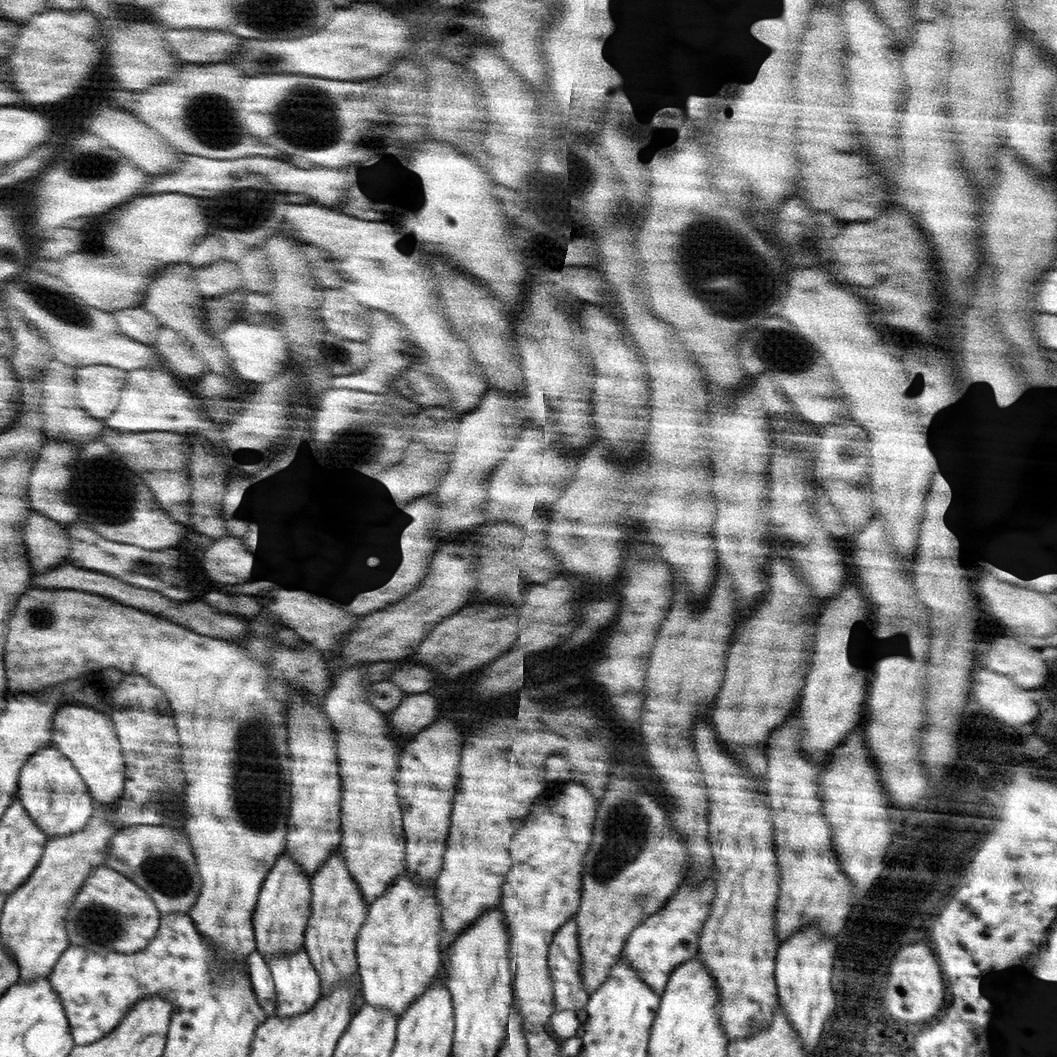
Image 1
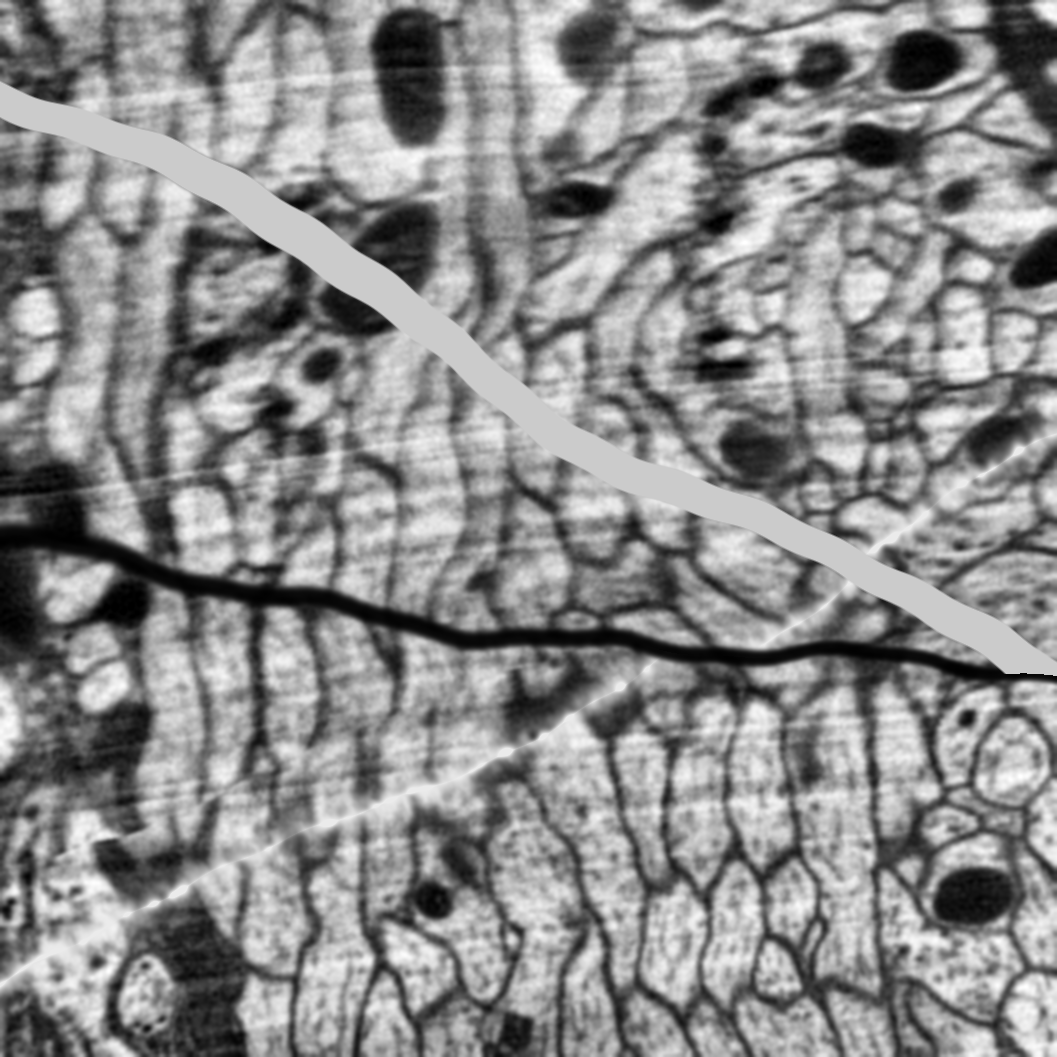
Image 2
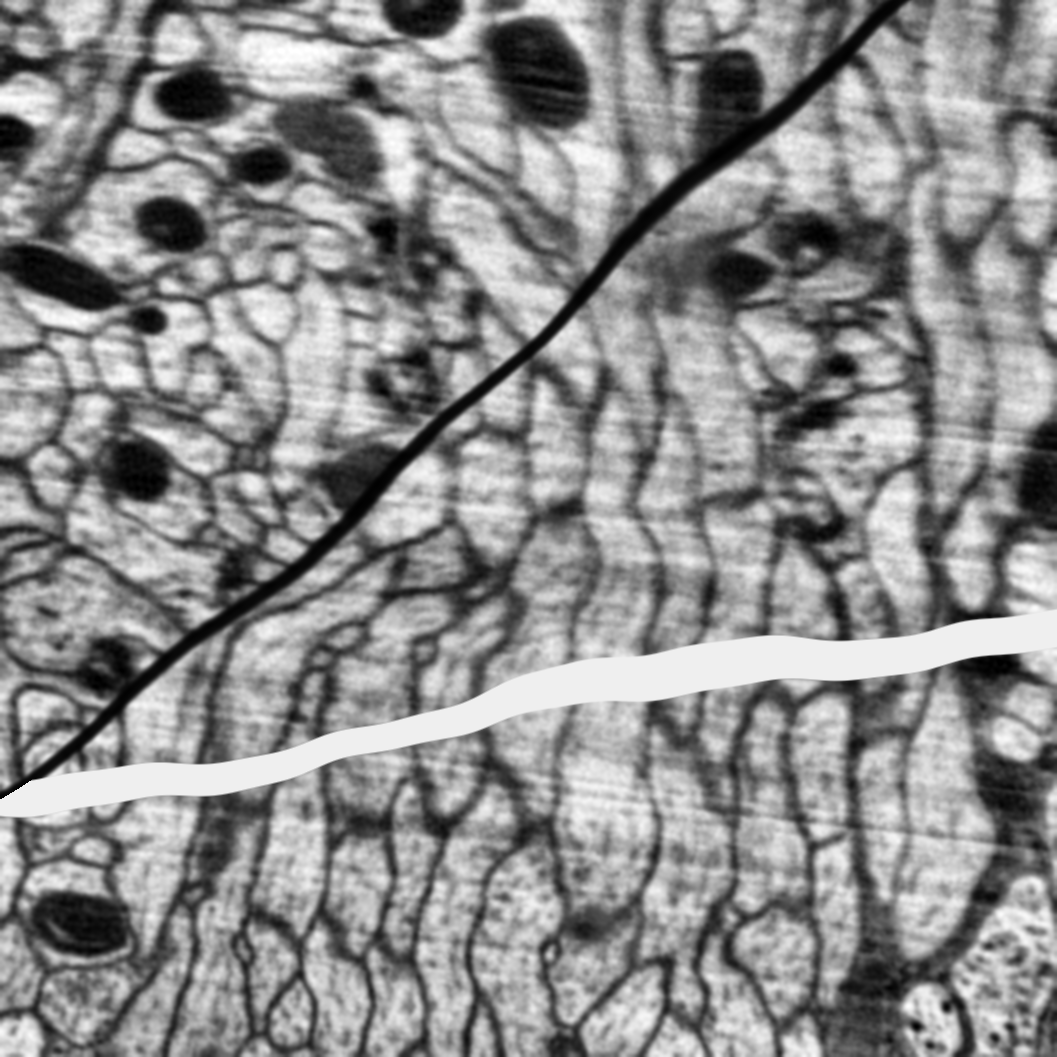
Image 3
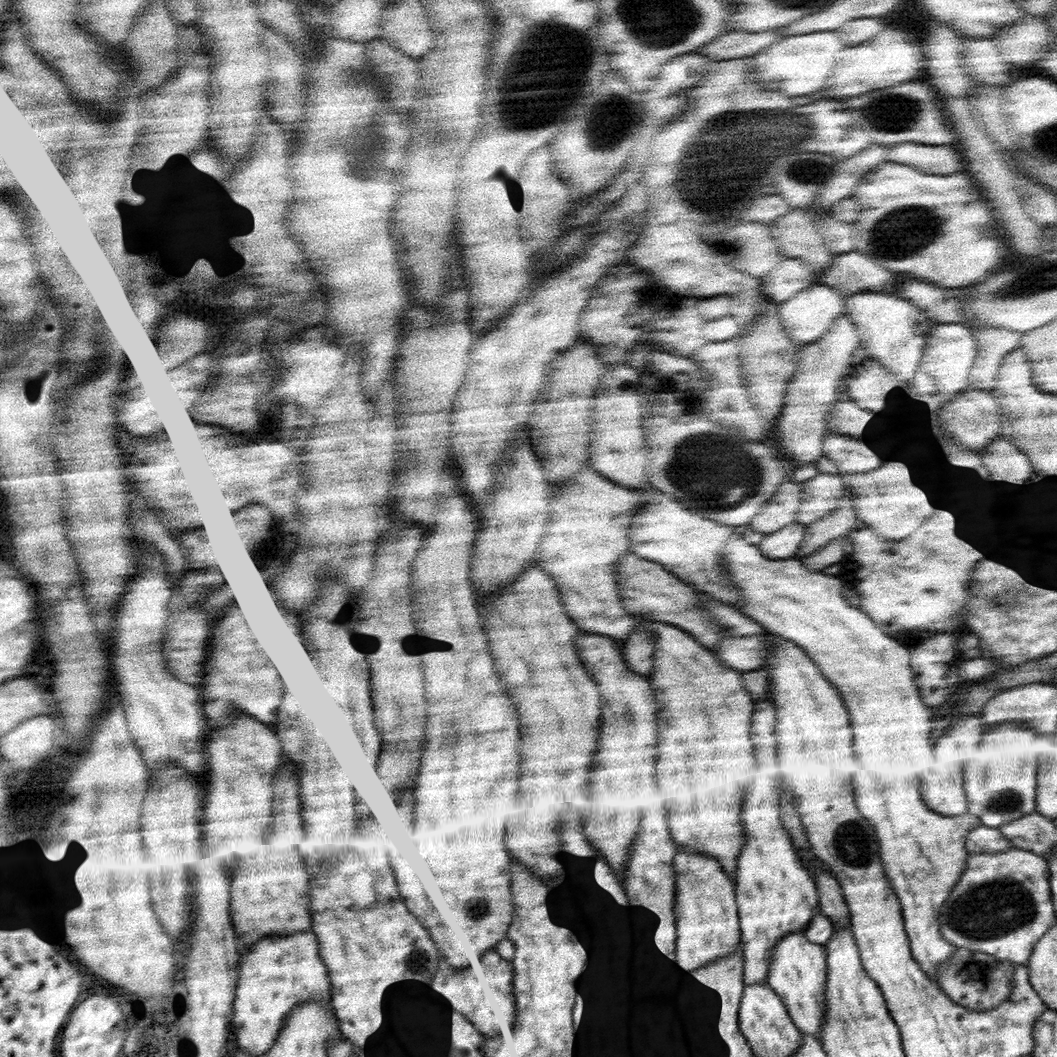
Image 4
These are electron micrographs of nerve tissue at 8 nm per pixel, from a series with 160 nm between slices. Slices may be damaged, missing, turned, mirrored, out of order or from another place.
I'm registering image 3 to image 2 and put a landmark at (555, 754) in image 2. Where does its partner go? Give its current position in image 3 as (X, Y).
(510, 784)

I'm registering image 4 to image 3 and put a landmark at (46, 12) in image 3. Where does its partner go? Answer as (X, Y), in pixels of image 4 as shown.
(1028, 22)

